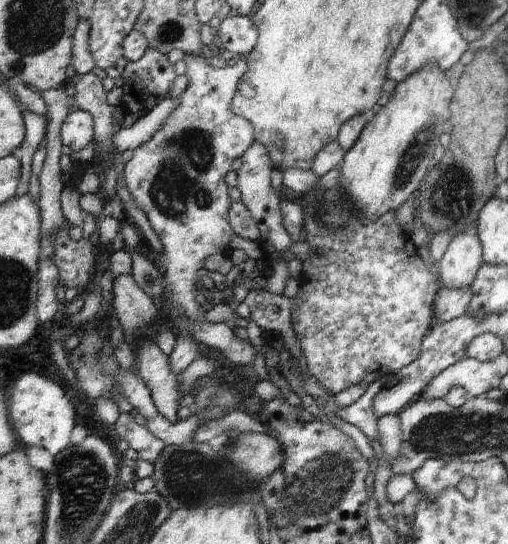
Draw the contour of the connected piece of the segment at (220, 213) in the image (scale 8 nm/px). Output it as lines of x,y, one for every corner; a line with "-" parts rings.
186,54
183,58
188,75
188,89
180,96
178,109
170,115
168,123
148,141
135,149
129,156
124,167
124,179
127,190
132,196
134,203
147,216
147,219
161,240
163,251
155,259
155,263
161,269
164,276
165,295
169,300
169,310
174,311
176,317
170,324
175,330
178,341
169,355
174,373
186,371
192,361
202,357
200,355
200,341
184,327
186,319
194,325
196,321
204,322
204,309
196,303
196,273
202,269
204,259
212,254
229,255
234,249
242,249
252,257
264,258
263,245
238,237
229,220
229,211
233,207
228,195
226,175
232,171
232,161
242,158
243,155
254,145
254,125
238,115
233,109
233,99
237,95
238,85
242,77
248,73
249,65
246,59
229,63
224,68
214,68
206,62
206,58

